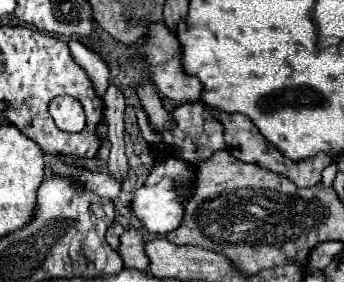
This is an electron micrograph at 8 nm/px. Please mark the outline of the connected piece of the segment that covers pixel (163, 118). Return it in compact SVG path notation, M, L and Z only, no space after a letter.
M145 83L145 85L139 85L137 87L137 95L141 99L141 105L149 117L149 121L155 125L155 127L169 127L169 123L173 123L169 119L169 113L163 109L161 105L161 99L159 99L159 93L155 89L153 83Z

